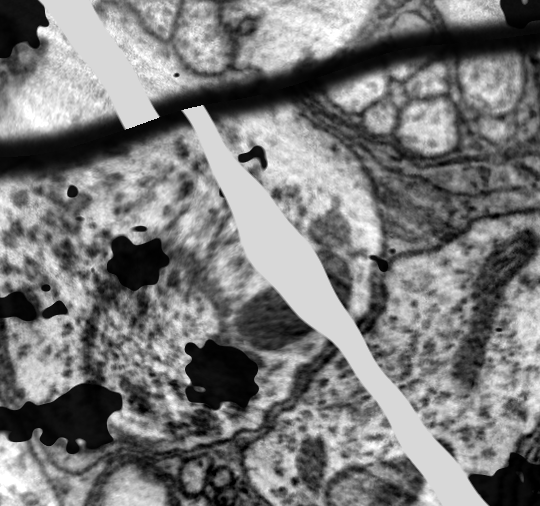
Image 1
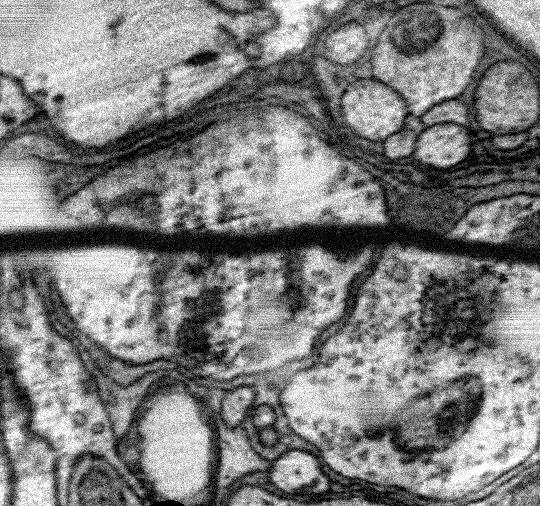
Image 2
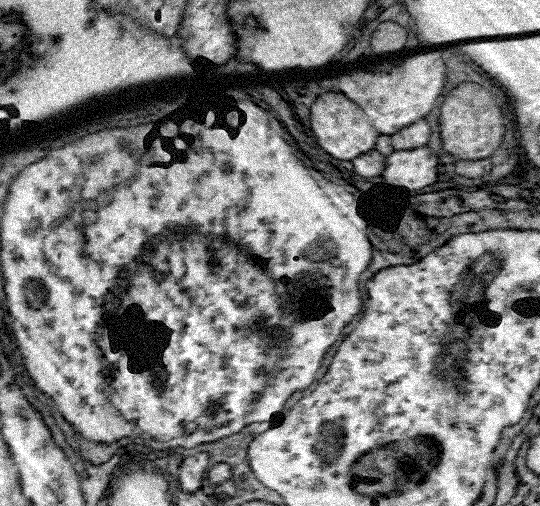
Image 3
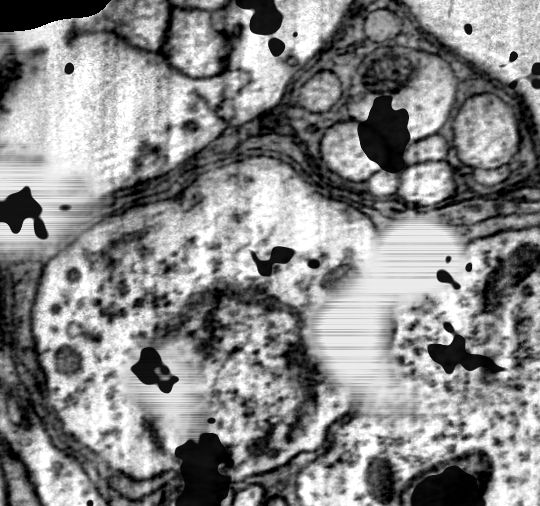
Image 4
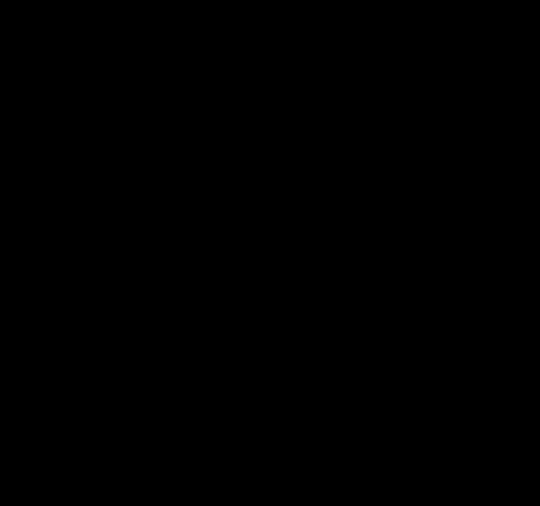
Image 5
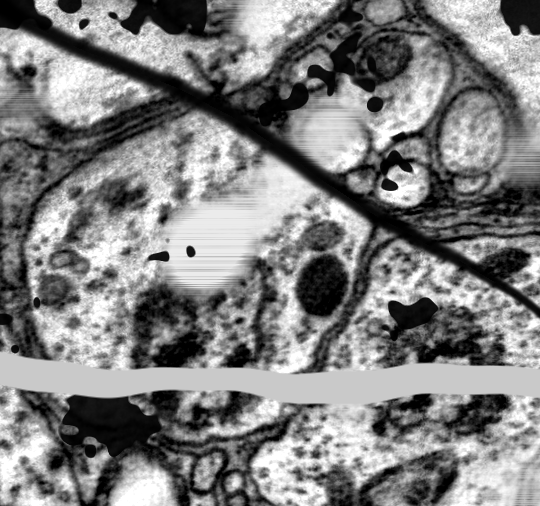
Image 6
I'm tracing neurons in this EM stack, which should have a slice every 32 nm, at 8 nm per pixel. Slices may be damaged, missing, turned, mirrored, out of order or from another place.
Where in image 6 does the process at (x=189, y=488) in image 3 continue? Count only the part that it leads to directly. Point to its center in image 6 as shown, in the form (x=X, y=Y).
(x=206, y=469)

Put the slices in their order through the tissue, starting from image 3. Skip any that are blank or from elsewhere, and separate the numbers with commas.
3, 1, 4, 2, 6

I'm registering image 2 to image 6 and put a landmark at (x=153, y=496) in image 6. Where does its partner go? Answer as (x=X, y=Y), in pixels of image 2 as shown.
(x=183, y=425)

